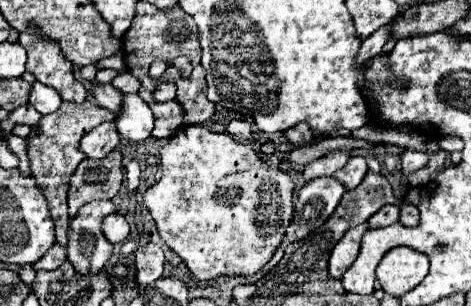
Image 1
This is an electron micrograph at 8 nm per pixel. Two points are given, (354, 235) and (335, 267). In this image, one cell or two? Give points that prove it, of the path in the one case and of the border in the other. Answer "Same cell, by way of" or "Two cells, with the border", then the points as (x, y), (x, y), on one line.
Same cell, by way of (347, 237)

